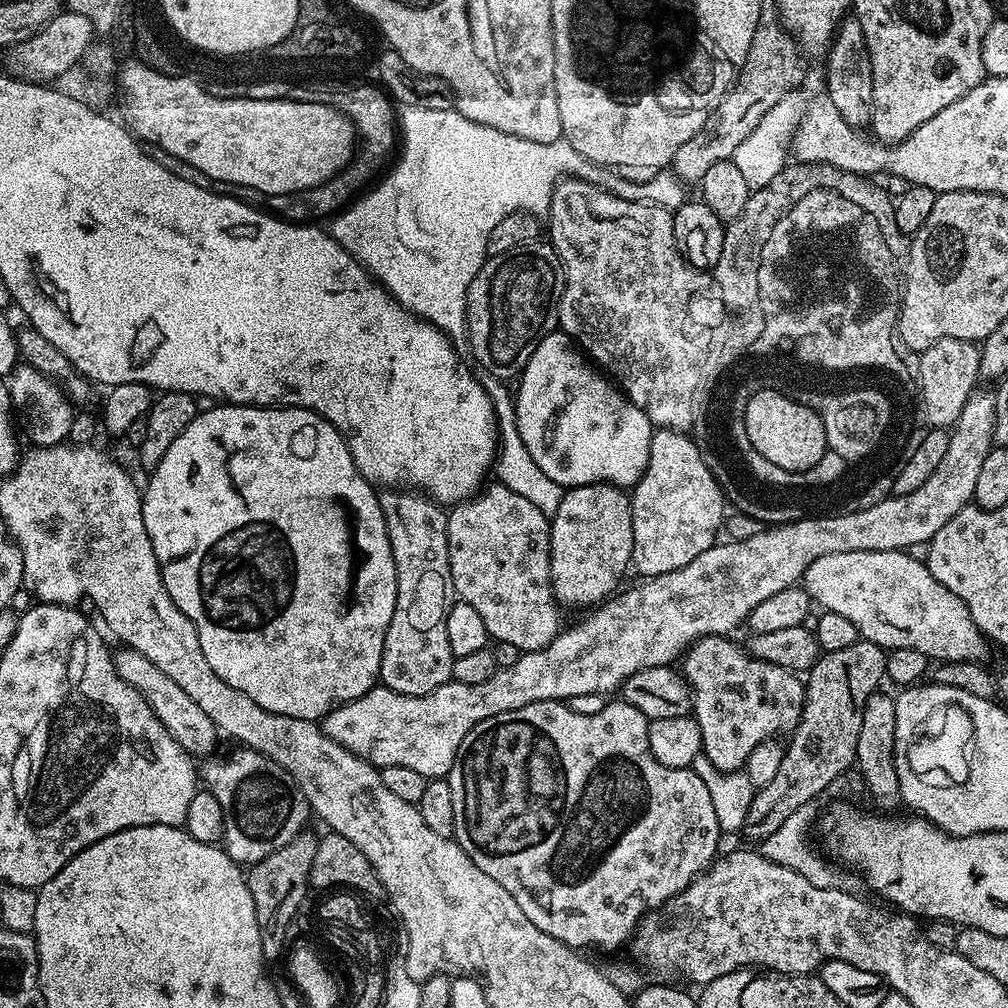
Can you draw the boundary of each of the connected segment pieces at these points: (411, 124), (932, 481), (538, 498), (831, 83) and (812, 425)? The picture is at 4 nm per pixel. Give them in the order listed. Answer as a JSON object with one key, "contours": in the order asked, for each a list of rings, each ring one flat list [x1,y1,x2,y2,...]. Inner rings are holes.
{"contours":[[[422,106,404,108,398,116,398,132,402,137,398,159,379,183,369,187,331,221,330,235,373,273,403,308,416,319,435,326,453,342,463,341,468,331,466,298,470,282,474,282,488,256,490,230,494,230,502,218,515,212,529,212,537,218,547,217,552,192,560,179,588,180,603,191,614,193,619,200,642,200,669,210,681,208,686,203,685,181,679,180,671,170,653,171,643,184,640,181,643,179,629,178,590,163,578,154,578,150,574,150,574,146,570,146,568,140,561,138,543,144,502,134,502,130,470,122,470,118,456,111,455,107,450,110,422,110]],[[977,390,968,399,966,406,962,406,961,416,950,428,950,447,942,457,938,470,934,470,934,474,930,474,930,478,926,478,926,482,922,482,918,490,905,496,890,495,878,502,878,506,858,509,856,513,777,523,775,526,765,527,765,532,756,532,745,540,732,540,729,544,717,542,710,550,702,550,702,554,698,554,694,562,686,562,686,566,678,570,649,576,641,579,641,584,636,584,633,588,625,587,617,591,595,610,589,611,585,615,589,616,581,624,576,624,573,628,565,627,542,650,523,653,518,662,514,662,514,666,497,668,496,673,486,682,449,682,425,696,407,696,377,686,371,688,362,698,346,702,329,712,322,721,324,733,375,768,407,766,409,770,429,778,447,777,448,771,454,766,458,746,462,746,462,738,466,738,466,734,470,734,470,730,474,730,478,722,486,722,486,718,494,718,510,710,522,710,522,706,530,706,543,700,566,702,578,694,602,694,607,697,615,693,624,680,630,678,630,674,679,661,689,646,702,637,732,634,739,624,741,627,747,621,754,606,758,606,765,598,778,594,778,590,793,587,803,577,810,562,826,558,826,554,898,552,914,543,928,543,934,538,934,534,938,534,938,530,942,530,942,526,946,526,946,522,950,522,950,518,954,518,954,514,958,514,958,510,973,503,972,495,982,462,986,462,986,454,990,454,994,446,995,440,992,439,996,436,996,419,998,413,995,395,991,391]],[[495,378,485,379,483,385,496,411,498,459,494,465,494,472,495,475,500,475,497,476,499,483,510,486,510,490,514,490,514,494,522,494,522,498,534,502,534,506,538,506,538,510,542,510,542,514,551,518,558,510,558,505,562,503,566,489,558,482,554,482,554,478,546,478,546,474,542,474,542,469,538,467,538,462,534,462,534,458,530,458,530,450,526,450,526,446,522,442,522,434,518,434,516,429,516,402,510,388,508,392,509,385]],[[855,18,841,20,832,44,827,50,828,65,824,68,824,84,826,94,834,107,842,113,842,118,850,122,850,126,861,130,872,123,872,91,874,90,874,74,870,66,870,50,866,46,866,34,862,34,862,26]],[[765,393,752,400,748,409,748,431,753,443,775,464,783,464,786,471,800,472,810,470,823,456,823,444,827,442,823,418,808,409,803,402,792,395,784,400,781,396]]]}

